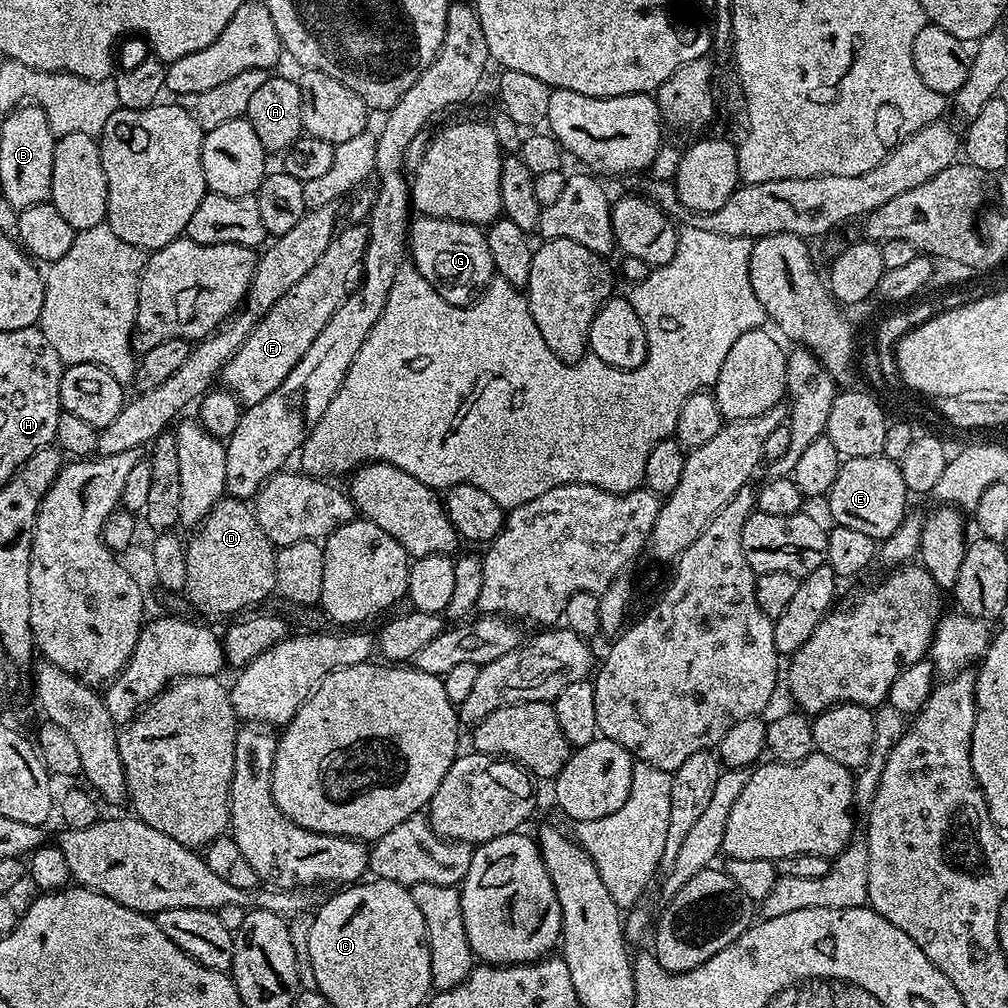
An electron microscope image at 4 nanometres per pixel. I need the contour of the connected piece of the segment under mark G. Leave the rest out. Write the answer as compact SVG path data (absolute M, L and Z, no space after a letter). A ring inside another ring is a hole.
M420 214L411 221L406 248L412 267L434 286L447 304L467 306L473 303L494 279L494 258L490 258L488 238L479 224Z

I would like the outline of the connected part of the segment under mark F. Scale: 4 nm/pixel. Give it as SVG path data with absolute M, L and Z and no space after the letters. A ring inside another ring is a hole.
M352 222L349 228L341 227L326 246L326 254L318 258L317 264L270 306L270 310L250 330L246 342L226 362L219 379L224 380L223 387L231 392L241 405L257 404L266 398L266 394L274 394L278 386L282 386L282 378L298 366L302 354L310 350L310 342L322 334L322 326L330 322L334 310L346 302L346 298L360 284L362 265L366 246L368 245L368 226L364 222Z

